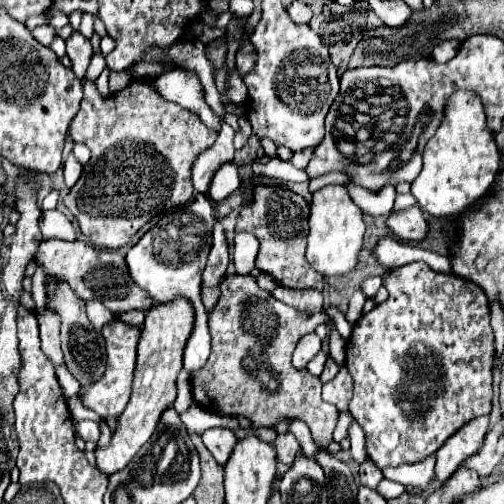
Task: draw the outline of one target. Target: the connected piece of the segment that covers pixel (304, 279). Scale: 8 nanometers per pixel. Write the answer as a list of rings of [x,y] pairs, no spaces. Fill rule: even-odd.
[[[255,187],[253,201],[245,205],[237,217],[235,231],[249,231],[253,233],[259,243],[259,255],[255,267],[267,275],[271,275],[277,285],[289,287],[289,289],[317,289],[323,291],[323,275],[313,271],[313,267],[305,259],[305,239],[309,233],[307,227],[309,219],[309,205],[307,201],[285,189],[285,187]]]

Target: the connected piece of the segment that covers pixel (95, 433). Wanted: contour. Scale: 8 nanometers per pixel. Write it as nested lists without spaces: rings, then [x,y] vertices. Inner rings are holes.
[[[79,421],[77,431],[85,441],[97,441],[99,439],[99,423],[97,421]]]

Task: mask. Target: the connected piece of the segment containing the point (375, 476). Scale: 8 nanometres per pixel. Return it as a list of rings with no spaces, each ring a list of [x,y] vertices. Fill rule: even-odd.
[[[365,459],[365,461],[361,463],[359,477],[361,477],[361,483],[363,483],[363,485],[375,489],[375,487],[379,485],[379,481],[383,479],[383,473],[381,473],[381,469],[379,469],[371,459]]]

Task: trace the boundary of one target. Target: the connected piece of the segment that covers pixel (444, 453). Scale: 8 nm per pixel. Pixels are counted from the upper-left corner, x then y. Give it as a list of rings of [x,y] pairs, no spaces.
[[[487,415],[469,421],[465,427],[461,427],[461,431],[457,431],[457,435],[451,435],[445,441],[445,447],[441,447],[441,451],[437,451],[435,475],[441,483],[445,483],[445,479],[449,479],[449,475],[453,475],[453,471],[469,455],[473,455],[477,447],[481,447],[481,439],[487,433],[487,425],[489,425]]]

